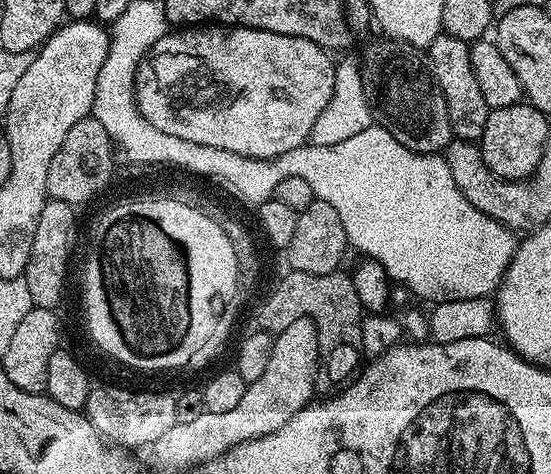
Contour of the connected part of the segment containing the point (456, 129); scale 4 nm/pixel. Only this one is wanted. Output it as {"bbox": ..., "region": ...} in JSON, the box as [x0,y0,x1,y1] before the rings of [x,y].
{"bbox":[425,33,489,140],"region":[[[440,33],[426,48],[425,58],[435,77],[435,85],[445,97],[452,136],[456,139],[482,140],[489,108],[485,105],[485,97],[481,97],[481,85],[477,85],[477,77],[473,77],[468,40]]]}

